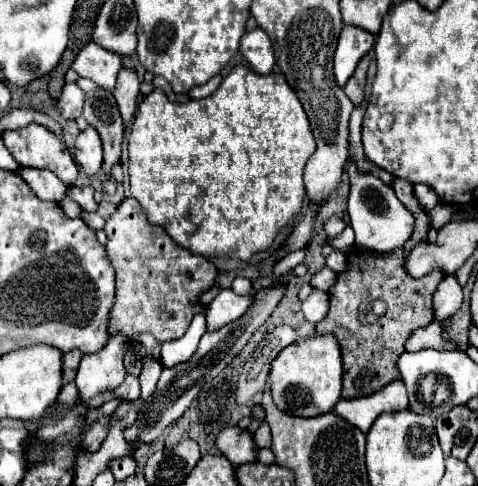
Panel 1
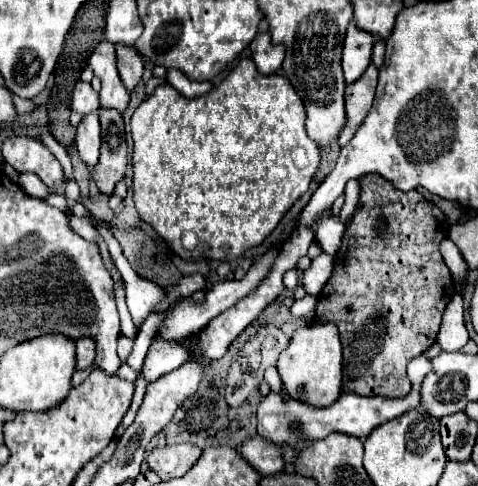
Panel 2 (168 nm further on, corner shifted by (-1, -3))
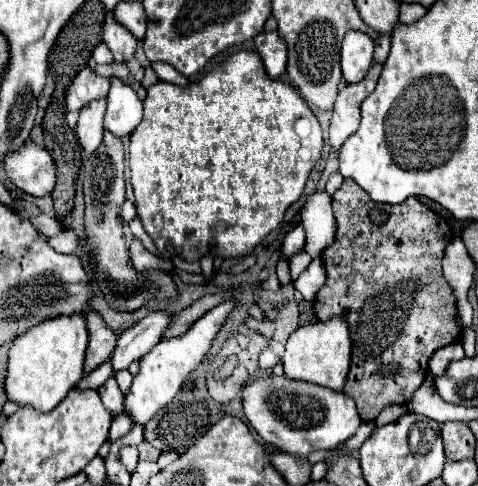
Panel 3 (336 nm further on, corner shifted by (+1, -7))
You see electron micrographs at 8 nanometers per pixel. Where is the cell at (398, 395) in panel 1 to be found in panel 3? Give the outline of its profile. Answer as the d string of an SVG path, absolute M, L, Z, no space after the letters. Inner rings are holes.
M269 374L255 376L245 388L243 410L249 424L269 446L301 458L317 450L341 446L363 422L355 410L355 402L343 392L329 392L327 388L317 388L315 384Z

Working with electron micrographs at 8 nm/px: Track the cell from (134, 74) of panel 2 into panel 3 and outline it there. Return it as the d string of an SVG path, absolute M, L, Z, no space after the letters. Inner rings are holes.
M107 14L107 22L103 28L103 42L109 46L109 50L113 52L115 62L129 62L135 54L137 48L137 38L133 38L131 32L127 32L125 28L121 28L115 20L113 14Z

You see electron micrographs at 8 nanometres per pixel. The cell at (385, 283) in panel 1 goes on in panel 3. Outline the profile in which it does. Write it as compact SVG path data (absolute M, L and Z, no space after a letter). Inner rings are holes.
M345 180L335 192L333 212L339 224L337 240L321 256L327 268L327 282L317 292L313 310L319 320L343 318L347 322L353 352L343 392L355 400L357 412L363 420L375 420L385 406L407 404L425 380L427 360L431 354L451 344L461 334L455 296L441 274L443 250L453 234L445 218L423 206L417 198L411 196L401 204L379 204L373 202L353 180ZM375 210L383 210L389 218L383 224L375 224L371 218Z

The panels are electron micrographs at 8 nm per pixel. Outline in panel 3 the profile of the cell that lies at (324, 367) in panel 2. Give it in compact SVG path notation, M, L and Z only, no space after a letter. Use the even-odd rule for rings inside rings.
M329 320L297 328L285 344L285 354L281 362L287 378L317 384L339 392L343 390L345 376L349 372L349 356L351 356L351 344L347 324L343 320Z

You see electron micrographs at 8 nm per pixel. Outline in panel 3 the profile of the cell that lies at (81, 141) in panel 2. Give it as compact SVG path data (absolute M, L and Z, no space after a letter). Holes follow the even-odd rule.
M105 98L101 100L93 100L93 104L87 104L81 114L79 114L79 122L77 122L77 138L79 138L79 146L91 154L99 148L101 140L103 140L103 114L105 114Z

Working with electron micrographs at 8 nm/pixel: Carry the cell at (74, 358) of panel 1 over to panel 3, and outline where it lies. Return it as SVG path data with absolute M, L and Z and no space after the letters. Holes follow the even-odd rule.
M87 312L85 314L87 322L87 334L89 334L89 344L85 352L85 374L95 370L99 364L107 362L115 350L115 332L103 322L99 312Z

